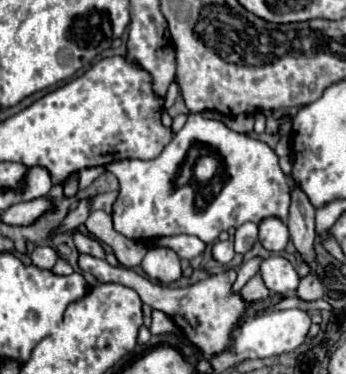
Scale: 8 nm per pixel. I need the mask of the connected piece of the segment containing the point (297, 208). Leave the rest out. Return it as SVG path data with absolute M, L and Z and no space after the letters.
M297 183L291 189L291 205L289 205L287 227L289 227L291 241L295 243L303 261L307 261L311 265L311 273L315 273L315 253L313 253L315 207L311 205L309 197L303 193L303 189Z

